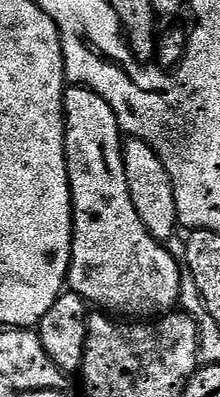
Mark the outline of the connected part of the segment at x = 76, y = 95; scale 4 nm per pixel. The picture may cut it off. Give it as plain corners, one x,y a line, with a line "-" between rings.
68,86
64,89
64,114
68,185
72,191
72,257
67,287
89,305
99,306
120,318
159,318
173,311
180,302
182,264
142,226
142,218
138,218
138,210
134,210
126,182
122,133
114,110
110,110
106,98
94,94
94,90

